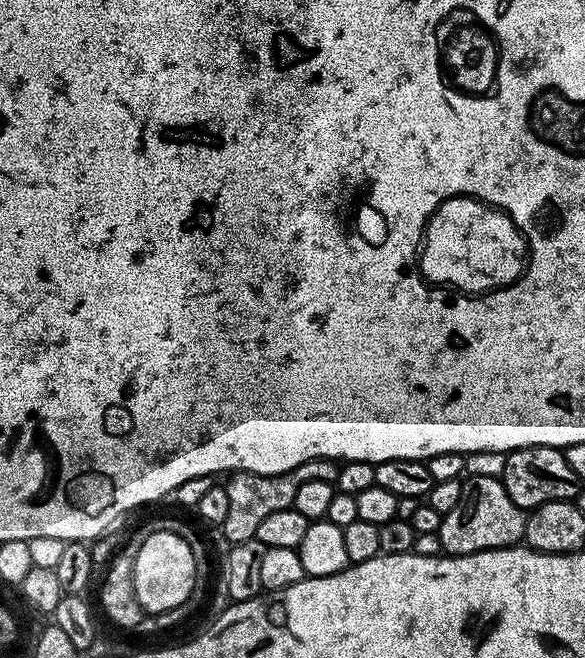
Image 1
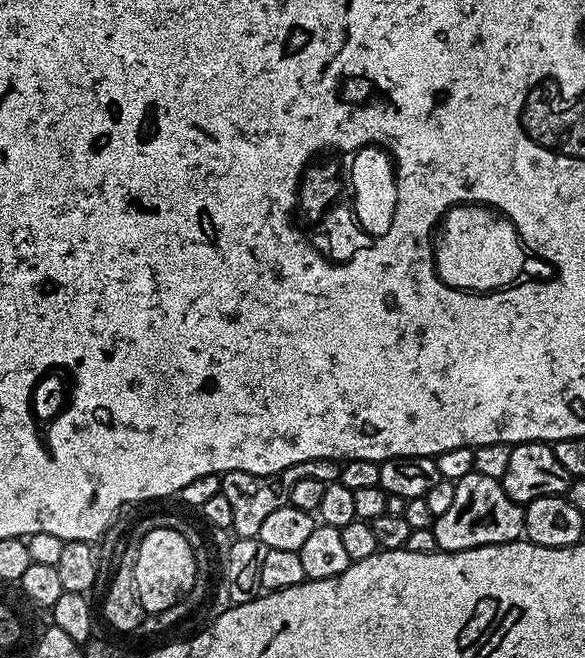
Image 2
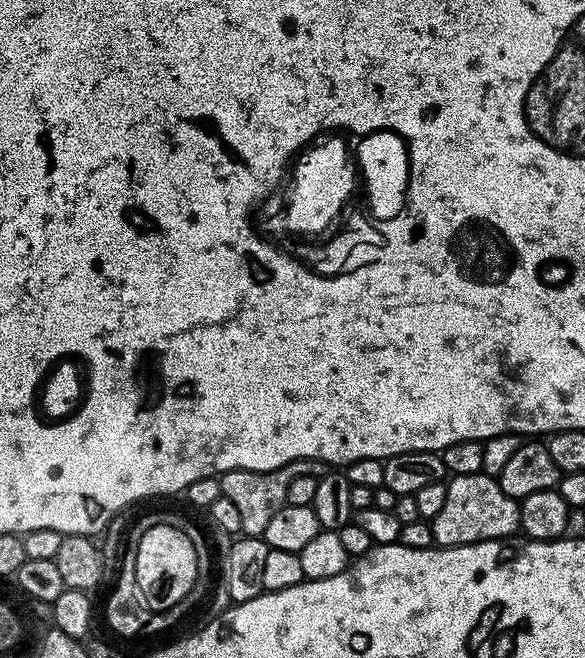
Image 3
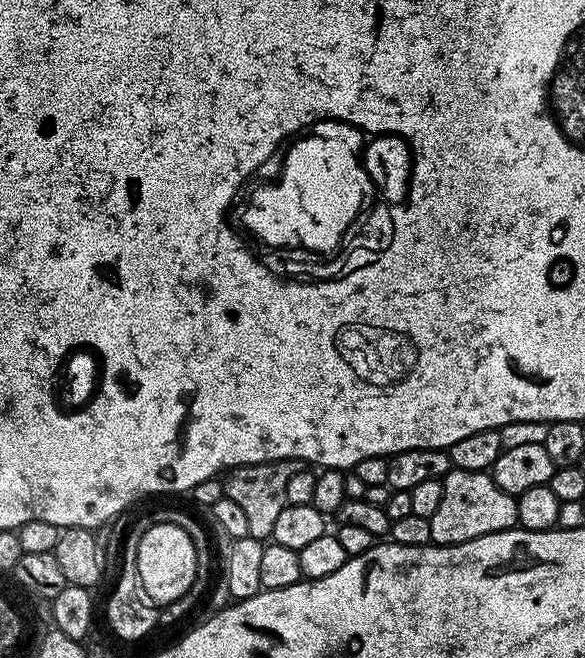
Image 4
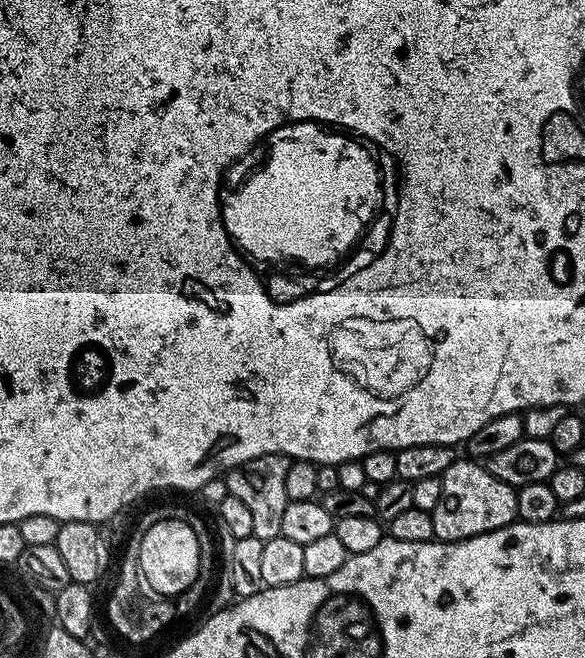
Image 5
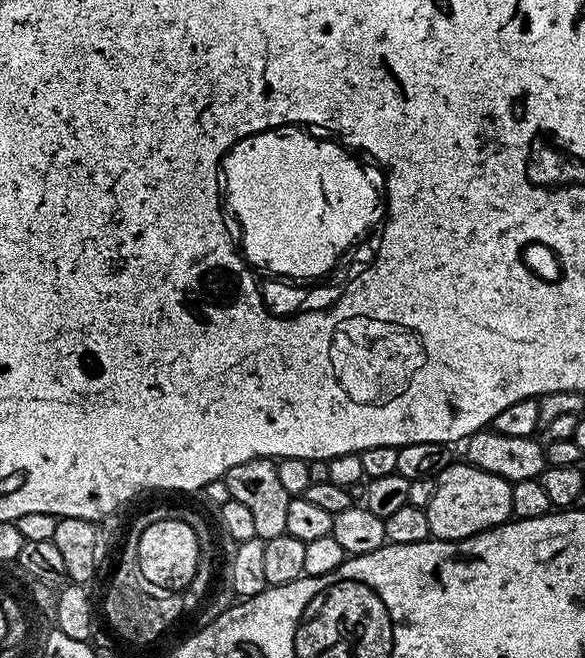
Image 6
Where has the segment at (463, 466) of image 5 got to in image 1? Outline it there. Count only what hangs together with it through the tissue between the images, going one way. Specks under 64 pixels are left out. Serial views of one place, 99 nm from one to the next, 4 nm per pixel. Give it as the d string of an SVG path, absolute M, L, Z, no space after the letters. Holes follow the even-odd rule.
M468 476L462 483L462 498L458 498L458 506L454 506L454 510L450 510L450 514L446 514L440 521L440 547L449 556L469 556L495 548L510 548L523 541L525 519L525 509L519 508L510 494L506 494L503 479Z

